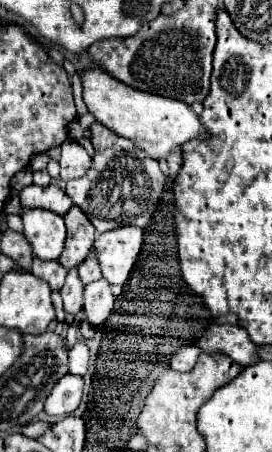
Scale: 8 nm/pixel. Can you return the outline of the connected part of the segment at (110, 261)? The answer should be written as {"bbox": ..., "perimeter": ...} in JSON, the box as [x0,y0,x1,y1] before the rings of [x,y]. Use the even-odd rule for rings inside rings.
{"bbox":[93,225,143,285],"perimeter":[[[135,225],[117,227],[95,237],[93,251],[101,265],[101,275],[111,285],[123,285],[139,257],[143,229]]]}

